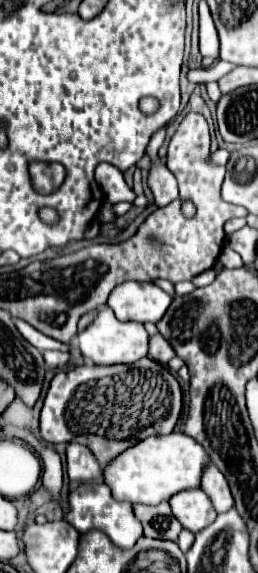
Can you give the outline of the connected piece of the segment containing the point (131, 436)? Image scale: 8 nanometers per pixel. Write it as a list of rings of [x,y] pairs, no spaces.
[[[143,357],[131,365],[81,365],[71,371],[59,371],[45,397],[45,405],[41,411],[41,435],[47,443],[83,443],[87,445],[101,467],[105,467],[111,459],[115,459],[127,447],[139,443],[145,437],[157,435],[155,421],[169,415],[169,433],[173,431],[181,413],[181,387],[177,379],[169,373],[167,367]]]

